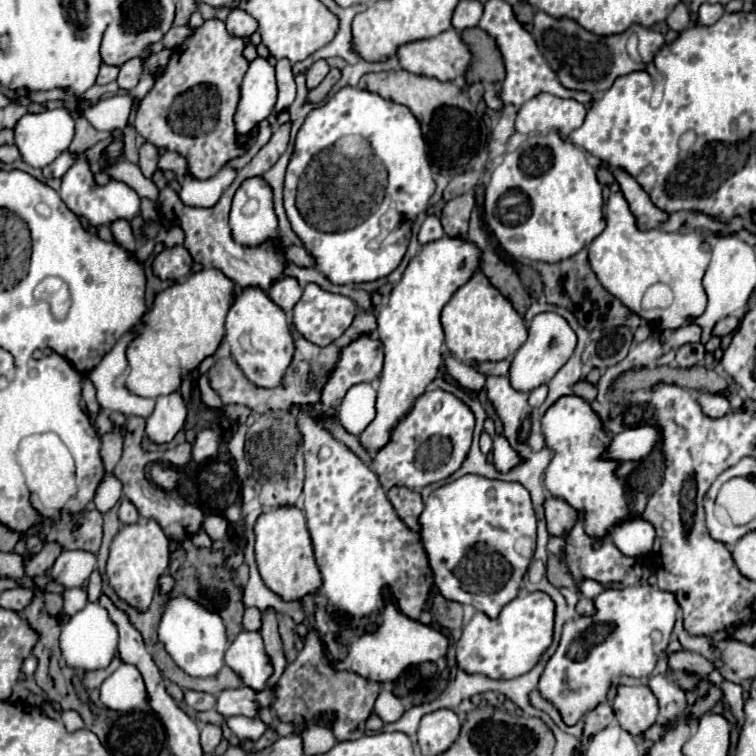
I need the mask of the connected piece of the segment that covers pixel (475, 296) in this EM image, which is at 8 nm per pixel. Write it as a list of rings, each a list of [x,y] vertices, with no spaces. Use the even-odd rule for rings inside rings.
[[[478,272],[476,276],[472,276],[470,282],[466,282],[462,288],[458,288],[456,294],[450,298],[450,302],[444,306],[444,310],[442,310],[442,326],[444,326],[448,350],[450,350],[456,358],[460,358],[460,360],[464,360],[464,362],[468,362],[468,364],[472,364],[474,360],[476,360],[476,362],[484,362],[484,360],[498,362],[498,360],[504,360],[504,358],[508,358],[508,356],[514,356],[516,350],[518,350],[518,348],[526,342],[526,338],[528,338],[528,330],[526,330],[524,318],[514,310],[514,306],[510,304],[510,300],[504,298],[504,296],[490,284],[490,280],[488,280],[482,272]]]

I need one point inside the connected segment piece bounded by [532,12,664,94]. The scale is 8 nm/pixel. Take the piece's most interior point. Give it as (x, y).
(584, 61)

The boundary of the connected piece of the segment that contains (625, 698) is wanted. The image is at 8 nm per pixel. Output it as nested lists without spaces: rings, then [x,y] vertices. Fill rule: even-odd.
[[[620,684],[612,708],[620,726],[636,738],[642,738],[642,732],[648,730],[658,716],[658,700],[644,684]]]

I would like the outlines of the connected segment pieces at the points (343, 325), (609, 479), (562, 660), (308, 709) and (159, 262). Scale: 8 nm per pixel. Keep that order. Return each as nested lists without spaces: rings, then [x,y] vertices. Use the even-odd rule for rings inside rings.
[[[308,284],[304,288],[302,298],[294,306],[292,324],[298,330],[298,334],[302,334],[306,340],[310,340],[318,346],[328,346],[330,342],[334,342],[336,338],[342,336],[342,332],[352,324],[354,316],[356,316],[356,304],[350,298],[346,298],[342,294],[326,292],[316,284]]]
[[[562,396],[554,406],[548,408],[548,412],[542,418],[542,432],[546,436],[546,446],[554,450],[554,458],[544,474],[546,480],[546,488],[550,494],[564,498],[570,506],[574,506],[576,510],[580,510],[584,514],[584,528],[592,538],[600,538],[608,534],[608,528],[612,528],[618,522],[624,522],[630,518],[628,512],[628,496],[626,496],[626,482],[618,480],[614,476],[614,470],[618,466],[618,462],[612,460],[600,460],[598,456],[604,452],[604,448],[610,442],[610,436],[602,430],[600,418],[596,416],[596,412],[592,412],[592,408],[588,406],[588,402],[584,402],[578,396]]]
[[[650,584],[604,590],[594,598],[594,604],[596,616],[580,616],[564,626],[560,646],[548,660],[538,684],[542,696],[560,710],[566,724],[576,724],[582,714],[604,702],[614,678],[648,676],[658,656],[668,648],[680,610],[672,592],[652,588]],[[570,628],[584,628],[584,632],[578,638],[570,638]]]
[[[310,632],[304,650],[298,654],[296,662],[288,664],[282,678],[272,686],[274,694],[272,708],[276,716],[280,716],[280,712],[292,712],[292,716],[298,716],[294,718],[294,722],[300,720],[298,724],[302,724],[302,720],[304,724],[310,724],[312,720],[318,720],[322,712],[332,710],[338,714],[336,722],[332,724],[336,740],[352,740],[358,736],[358,728],[372,712],[378,692],[380,692],[378,682],[370,682],[366,678],[360,678],[358,674],[352,674],[350,670],[336,670],[330,664],[326,664],[322,658],[322,646],[318,638]]]
[[[174,246],[174,248],[164,248],[156,258],[154,258],[154,274],[160,280],[184,280],[192,272],[192,256],[184,246]]]

